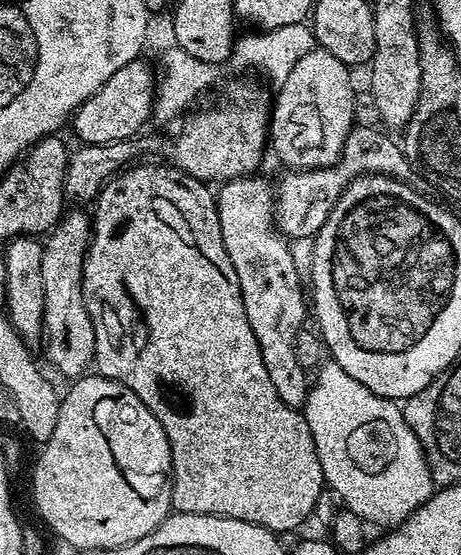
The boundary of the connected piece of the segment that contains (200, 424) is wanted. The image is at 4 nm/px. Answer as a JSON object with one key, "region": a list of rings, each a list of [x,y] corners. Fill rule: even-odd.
{"region":[[[133,163],[104,182],[100,196],[94,201],[96,213],[91,214],[92,241],[88,244],[88,254],[84,256],[82,291],[86,311],[91,315],[94,327],[95,372],[101,377],[121,381],[127,389],[134,391],[134,395],[138,395],[138,399],[142,399],[142,403],[146,403],[149,411],[162,423],[172,445],[172,508],[175,512],[242,519],[246,523],[266,527],[274,534],[285,535],[311,515],[312,508],[320,501],[320,492],[326,489],[322,463],[318,463],[318,451],[314,447],[314,435],[310,435],[303,412],[282,403],[282,399],[278,399],[278,391],[274,391],[274,383],[270,383],[266,363],[262,363],[258,339],[254,339],[250,319],[246,319],[238,274],[234,271],[234,263],[230,263],[226,243],[222,243],[222,227],[213,190],[208,190],[211,188],[205,182],[181,173],[171,163],[140,164]]]}

